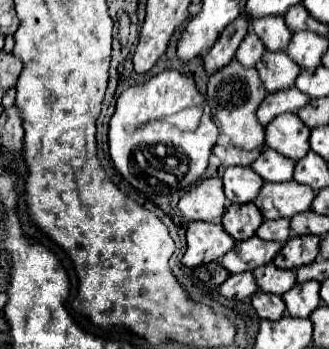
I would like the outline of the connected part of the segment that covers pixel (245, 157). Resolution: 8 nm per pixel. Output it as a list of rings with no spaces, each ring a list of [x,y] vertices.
[[[216,145],[214,147],[214,155],[220,157],[224,167],[230,167],[230,165],[244,165],[244,167],[248,167],[248,165],[252,165],[252,161],[256,161],[260,151],[262,149],[244,151],[244,149],[238,149],[234,145]]]

